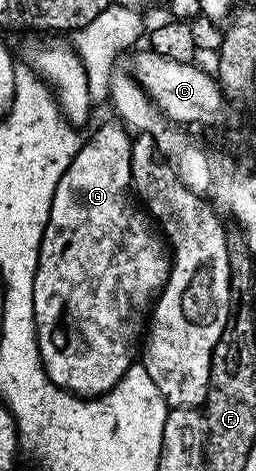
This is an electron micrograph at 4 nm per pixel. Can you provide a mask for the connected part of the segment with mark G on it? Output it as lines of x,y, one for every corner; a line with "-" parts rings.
111,121
104,123
89,139
81,142
78,153
72,156
66,173
62,173
62,181
58,181
58,189
54,189
54,201
50,205
50,217
46,221
46,229
40,246
38,269
34,277
34,321
36,322
36,340
42,357
42,365
46,369
48,379
64,391
71,391
73,395
81,397
95,397
104,395
130,369
134,362
132,350
137,350
142,336
146,331
146,324
150,319
150,312
164,287
168,283
168,275
172,272
172,257
169,244
158,230
147,210
134,198
130,190
132,185
132,144
133,136
123,123

